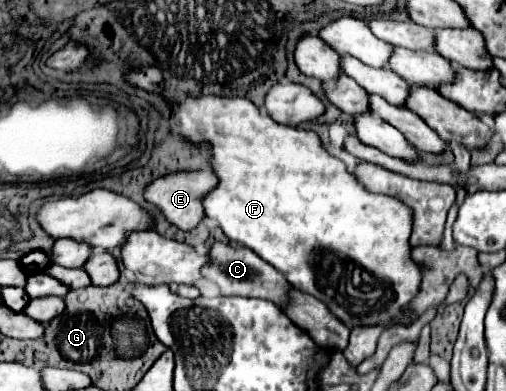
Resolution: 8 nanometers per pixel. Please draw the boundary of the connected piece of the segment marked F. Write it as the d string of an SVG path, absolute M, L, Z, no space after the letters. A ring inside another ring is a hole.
M187 95L183 103L173 103L171 117L169 117L169 131L175 137L183 137L193 147L199 147L199 149L207 147L211 151L209 167L217 175L217 187L213 187L203 197L203 209L205 209L207 217L217 219L219 227L223 229L223 233L227 235L229 241L233 241L237 245L245 245L251 251L255 251L261 259L265 259L267 263L277 267L277 271L281 271L285 275L285 279L295 289L321 299L331 309L331 313L337 315L347 325L387 325L389 321L397 321L397 323L405 323L405 325L413 323L413 317L405 319L401 315L401 307L407 305L417 295L419 283L421 283L421 269L409 257L409 237L411 237L411 219L409 219L411 211L409 211L409 207L405 207L399 199L365 191L365 187L347 171L345 163L331 157L321 147L321 139L313 131L281 125L281 123L273 121L267 113L263 115L263 111L257 105L249 103L249 99L227 99L223 95L197 95L197 97Z

